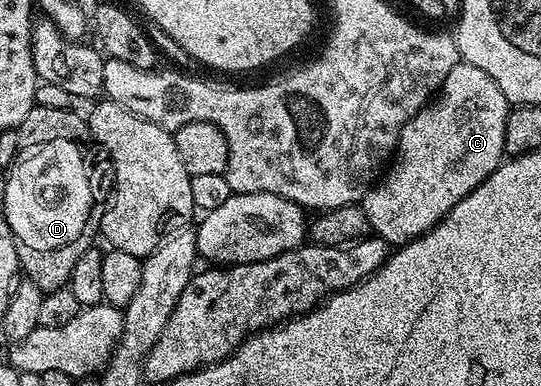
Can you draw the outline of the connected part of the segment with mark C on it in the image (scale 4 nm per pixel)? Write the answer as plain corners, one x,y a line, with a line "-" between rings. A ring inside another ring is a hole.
465,63
452,67
436,99
402,128
398,148
384,176
371,185
360,202
371,230
397,247
440,223
462,197
480,187
502,164
507,112
506,97
480,67

